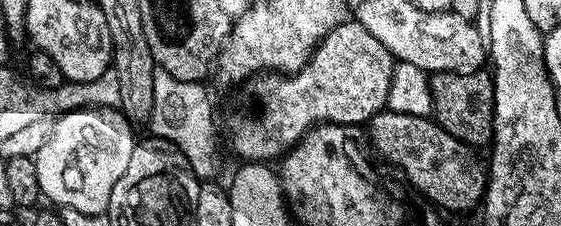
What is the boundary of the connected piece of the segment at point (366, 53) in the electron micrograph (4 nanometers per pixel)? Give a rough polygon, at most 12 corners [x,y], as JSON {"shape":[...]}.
{"shape":[[356,18],[298,72],[236,89],[223,136],[277,162],[323,124],[365,126],[395,61]]}

